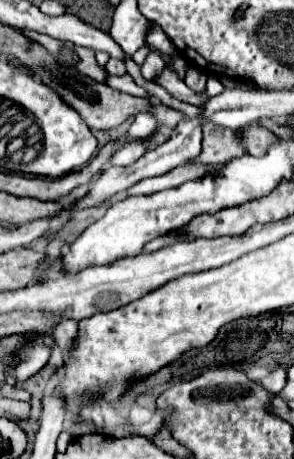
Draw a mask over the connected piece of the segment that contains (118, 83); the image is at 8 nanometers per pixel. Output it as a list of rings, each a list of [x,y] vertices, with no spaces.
[[[124,74],[124,76],[108,76],[106,84],[112,86],[114,90],[120,90],[120,92],[128,92],[128,94],[134,94],[134,96],[140,96],[140,98],[150,98],[150,92],[146,88],[138,86],[130,74]]]

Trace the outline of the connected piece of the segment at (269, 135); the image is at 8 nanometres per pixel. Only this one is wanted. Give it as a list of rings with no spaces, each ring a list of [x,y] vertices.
[[[248,124],[242,130],[242,144],[246,146],[248,154],[252,154],[252,156],[264,156],[264,152],[268,150],[268,144],[272,144],[272,140],[278,140],[278,136],[262,126]]]

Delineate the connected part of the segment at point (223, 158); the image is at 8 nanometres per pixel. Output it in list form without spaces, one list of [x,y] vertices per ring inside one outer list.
[[[205,123],[203,126],[202,154],[198,162],[228,162],[236,156],[244,156],[244,146],[238,142],[240,130],[216,128],[216,124]]]

